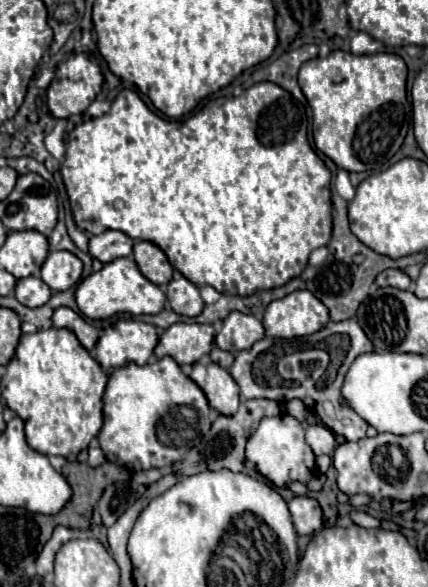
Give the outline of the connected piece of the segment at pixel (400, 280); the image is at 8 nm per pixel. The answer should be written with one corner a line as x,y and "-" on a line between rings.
384,270
384,272
378,274
376,284
378,284
380,288
392,286
392,288
398,288
398,290
408,290
412,282
410,282
410,278
408,278
402,270

